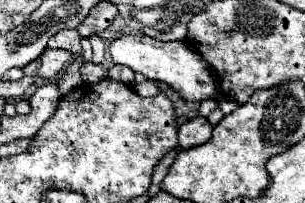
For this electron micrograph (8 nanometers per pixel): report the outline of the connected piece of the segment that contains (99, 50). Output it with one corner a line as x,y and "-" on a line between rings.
92,35
92,37
90,37
90,43
92,43
92,49
94,49
92,61
94,61
94,63
102,63
102,61
104,61
104,55
106,55
104,41
100,39
100,35

